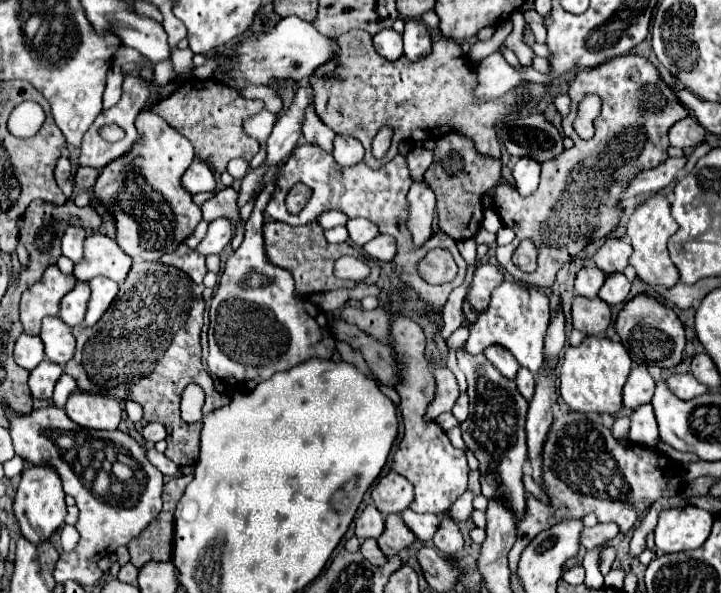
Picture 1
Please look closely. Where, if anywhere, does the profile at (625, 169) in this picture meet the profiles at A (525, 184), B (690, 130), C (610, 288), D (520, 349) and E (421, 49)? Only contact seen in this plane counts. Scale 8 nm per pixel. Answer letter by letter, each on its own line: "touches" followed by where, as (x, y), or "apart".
A: touches (531, 193)
B: touches (671, 127)
C: apart
D: touches (525, 283)
E: apart

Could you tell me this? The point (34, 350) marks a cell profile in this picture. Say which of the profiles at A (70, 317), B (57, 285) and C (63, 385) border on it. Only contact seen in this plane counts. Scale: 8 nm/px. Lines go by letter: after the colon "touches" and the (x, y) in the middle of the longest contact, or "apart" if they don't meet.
A: apart
B: touches (30, 334)
C: apart

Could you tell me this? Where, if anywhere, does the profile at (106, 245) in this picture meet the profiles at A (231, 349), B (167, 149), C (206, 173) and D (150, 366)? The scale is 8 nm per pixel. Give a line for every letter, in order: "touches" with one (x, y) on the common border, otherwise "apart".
A: apart
B: touches (123, 250)
C: apart
D: touches (127, 273)

